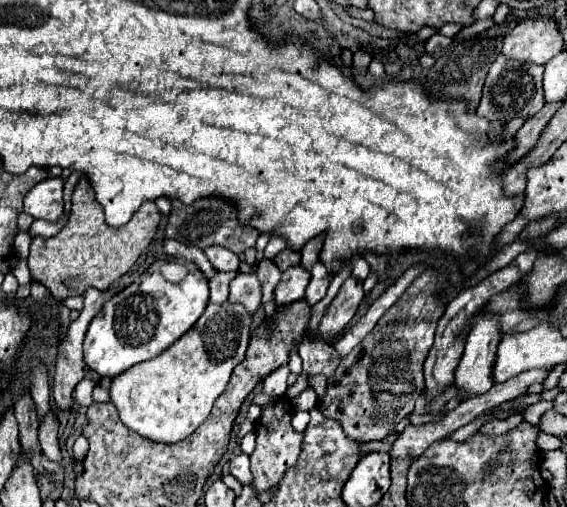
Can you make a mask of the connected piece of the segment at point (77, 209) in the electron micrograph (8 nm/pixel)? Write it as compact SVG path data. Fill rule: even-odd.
M85 176L77 182L71 202L71 216L61 228L61 232L53 238L33 238L31 252L27 258L31 278L45 284L57 300L63 300L67 296L79 296L89 286L107 290L119 276L129 272L139 254L153 240L161 220L161 212L157 210L155 202L149 200L141 204L141 208L125 226L111 228L109 224L105 224L103 208L97 204L93 188Z

